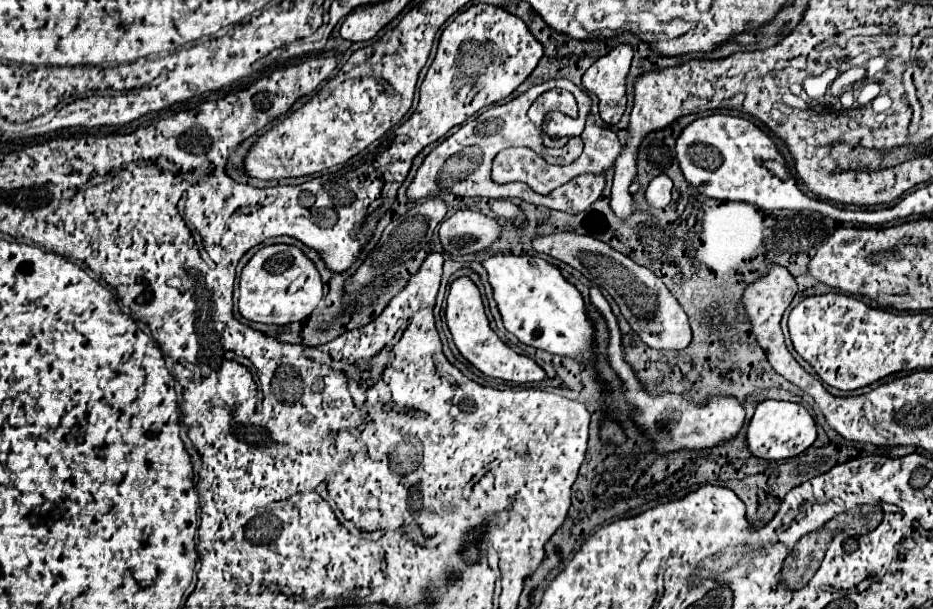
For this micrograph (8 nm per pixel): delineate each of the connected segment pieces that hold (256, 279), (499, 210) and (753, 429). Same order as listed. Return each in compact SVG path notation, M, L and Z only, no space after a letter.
M271 244L257 250L241 272L239 288L243 318L279 326L307 318L323 298L323 280L317 266L293 244Z
M497 200L491 208L493 208L495 216L503 216L503 218L511 218L511 220L515 220L515 218L525 220L523 210L517 204L513 204L511 200Z
M763 400L755 406L755 414L749 422L745 444L747 450L765 460L785 460L791 456L801 454L805 448L809 448L817 438L817 428L811 418L811 414L795 404L795 402L781 402L781 400Z

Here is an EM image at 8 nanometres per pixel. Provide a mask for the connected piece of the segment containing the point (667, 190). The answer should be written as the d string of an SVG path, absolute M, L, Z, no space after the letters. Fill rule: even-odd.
M655 176L645 188L645 200L653 208L665 208L671 202L671 190L673 190L671 178Z

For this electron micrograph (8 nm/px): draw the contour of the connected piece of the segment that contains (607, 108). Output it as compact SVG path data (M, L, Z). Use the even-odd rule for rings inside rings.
M613 46L609 54L596 60L582 77L582 86L599 100L601 120L605 124L617 124L625 112L625 76L633 60L633 46Z

